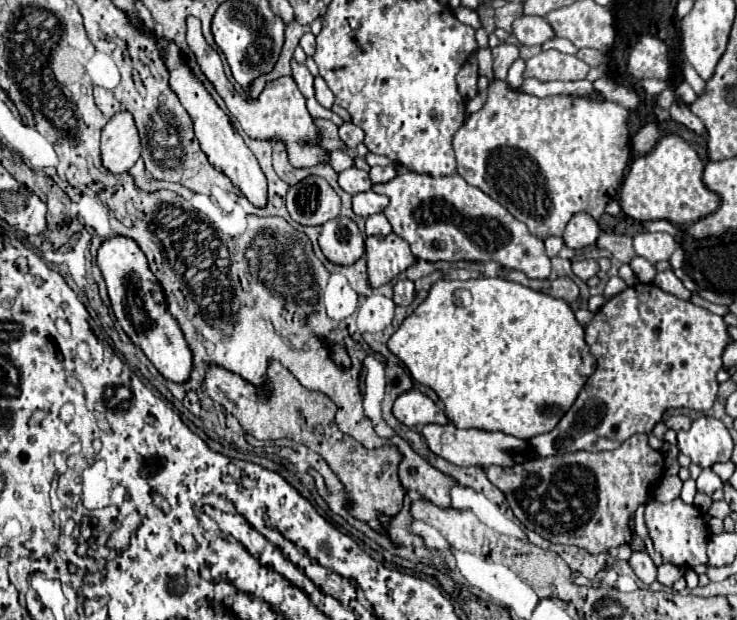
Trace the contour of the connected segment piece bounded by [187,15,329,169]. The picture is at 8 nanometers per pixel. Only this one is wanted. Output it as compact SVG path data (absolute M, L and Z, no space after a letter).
M193 15L187 17L187 43L191 53L197 59L197 65L201 69L201 73L207 77L209 83L213 83L215 91L223 97L229 113L241 123L243 131L251 137L251 139L261 139L261 141L281 141L285 145L287 151L287 159L293 167L313 167L319 163L327 163L329 161L329 151L319 143L321 135L319 135L319 127L315 125L313 117L307 111L307 99L305 95L297 89L297 83L293 81L293 77L279 77L267 83L267 87L261 91L261 95L257 99L253 97L243 97L237 93L237 89L233 87L233 83L225 77L223 71L223 63L219 59L219 53L205 41L203 33L201 33L201 21Z

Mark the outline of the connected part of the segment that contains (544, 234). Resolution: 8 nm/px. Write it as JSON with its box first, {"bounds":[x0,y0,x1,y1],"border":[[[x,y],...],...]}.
{"bounds":[453,81,631,239],"border":[[[493,81],[487,89],[487,103],[481,111],[469,115],[469,119],[463,123],[463,127],[455,133],[453,139],[453,147],[455,147],[455,155],[457,155],[457,173],[473,187],[479,187],[483,193],[487,193],[489,197],[493,197],[497,203],[501,203],[515,219],[523,221],[531,235],[539,237],[539,239],[547,239],[547,237],[561,237],[565,231],[567,221],[579,213],[585,211],[589,213],[593,219],[599,219],[605,211],[605,205],[609,203],[609,199],[615,197],[623,175],[625,175],[625,167],[631,159],[631,143],[629,143],[629,127],[627,127],[627,119],[629,119],[629,111],[625,107],[621,107],[615,101],[595,101],[595,99],[587,99],[587,97],[573,97],[573,95],[551,95],[545,99],[539,99],[535,95],[527,95],[521,91],[513,91],[507,87],[505,81]]]}

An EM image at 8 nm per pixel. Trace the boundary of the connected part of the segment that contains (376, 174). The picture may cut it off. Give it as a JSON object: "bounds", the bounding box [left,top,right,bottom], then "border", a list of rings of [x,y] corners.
{"bounds":[371,167,397,185],"border":[[[371,167],[371,181],[373,181],[373,185],[377,185],[377,183],[387,183],[387,181],[391,181],[395,175],[397,175],[397,171],[395,171],[395,167]]]}

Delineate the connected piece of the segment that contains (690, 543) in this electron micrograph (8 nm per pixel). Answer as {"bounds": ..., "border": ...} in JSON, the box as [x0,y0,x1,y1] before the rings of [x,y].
{"bounds":[645,499,709,569],"border":[[[651,499],[651,503],[645,507],[645,523],[653,539],[655,551],[659,551],[663,557],[663,563],[671,563],[683,569],[691,569],[695,565],[707,563],[705,549],[707,549],[709,533],[703,513],[695,505],[685,505],[681,499],[675,499],[671,503],[659,503]]]}

